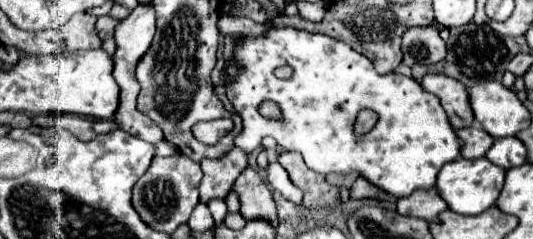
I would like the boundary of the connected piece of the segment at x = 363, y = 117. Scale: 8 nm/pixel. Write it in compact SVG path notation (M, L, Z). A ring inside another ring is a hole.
M370 109L361 111L355 122L355 133L363 135L369 132L378 120L378 115Z

